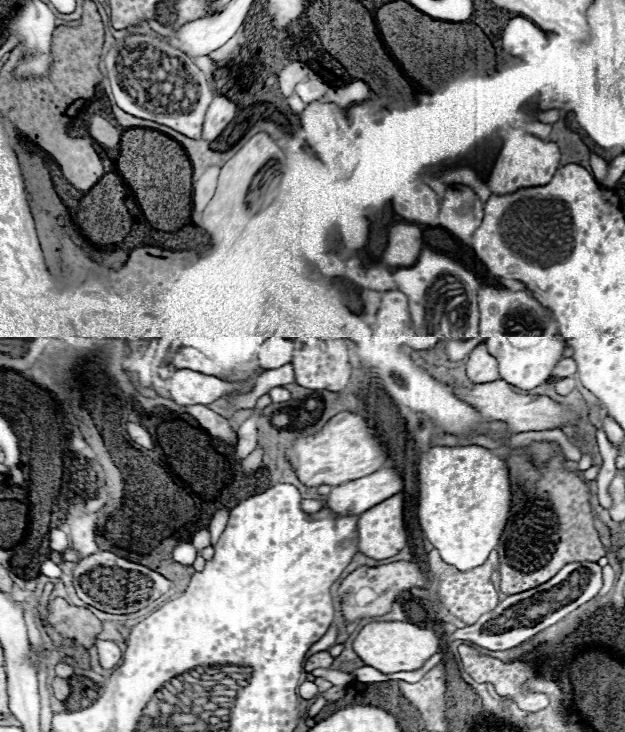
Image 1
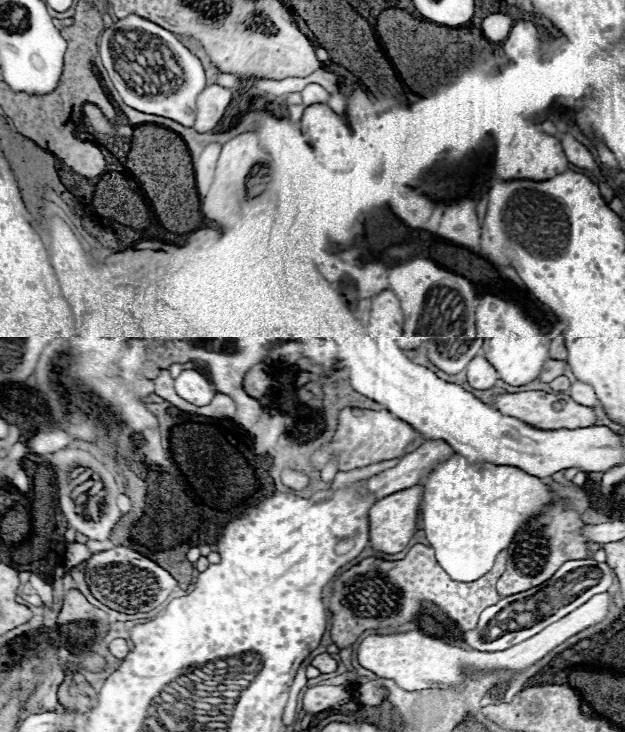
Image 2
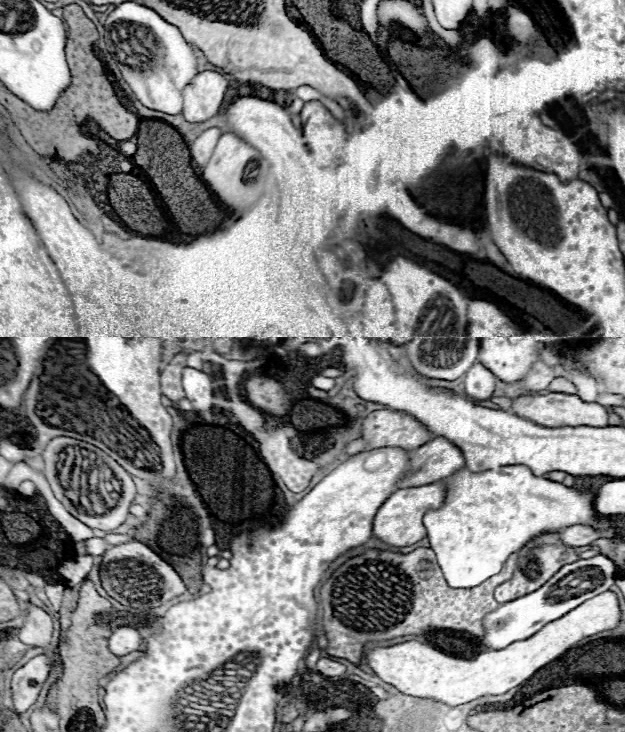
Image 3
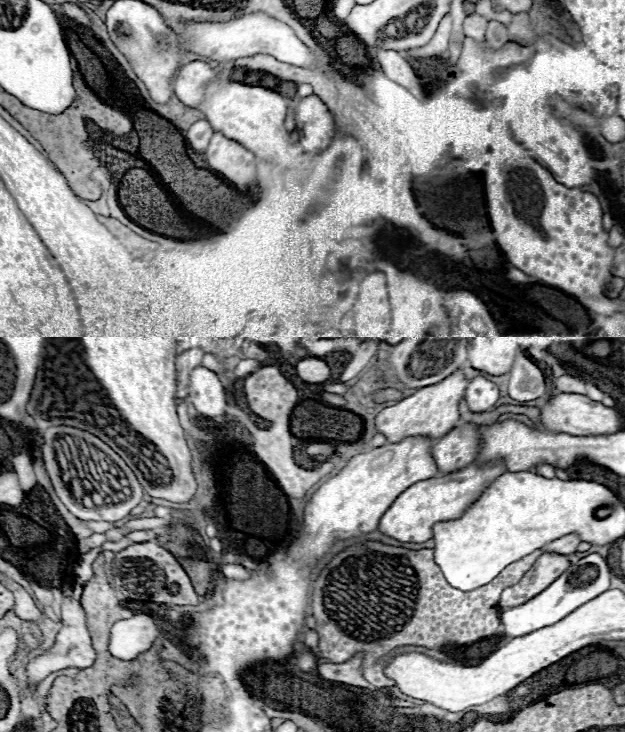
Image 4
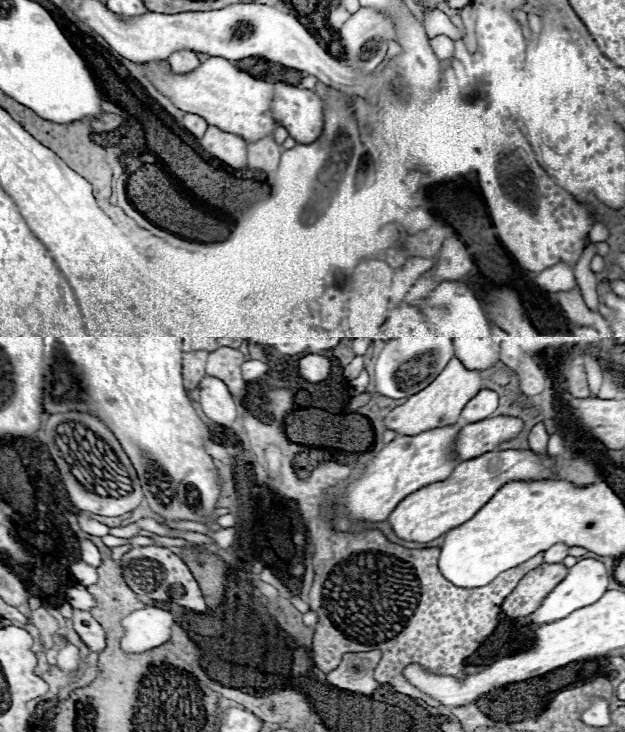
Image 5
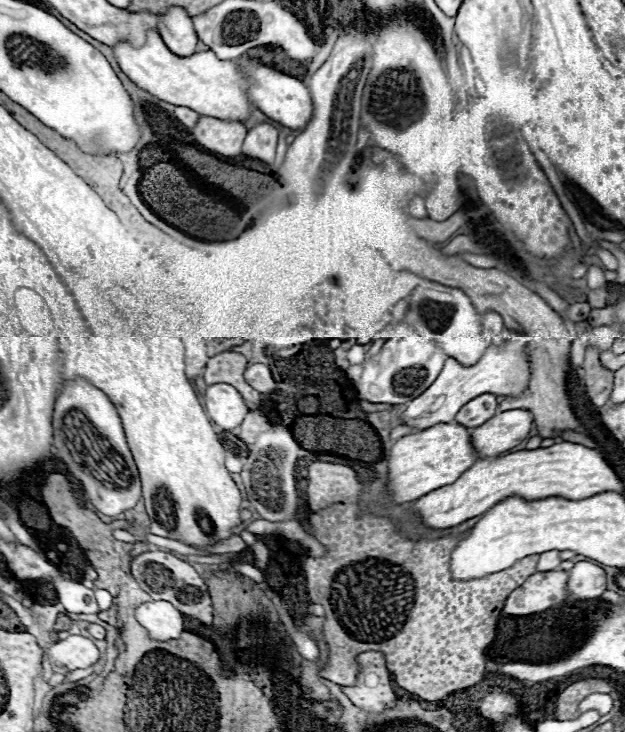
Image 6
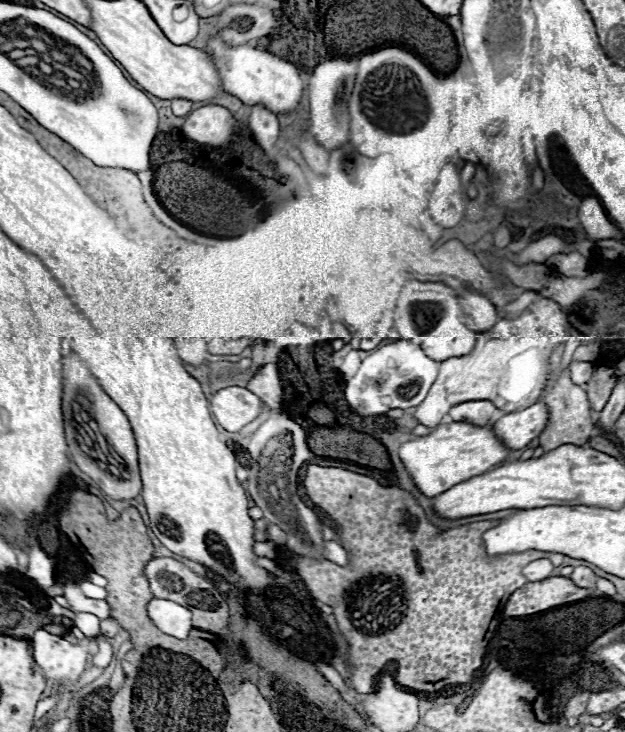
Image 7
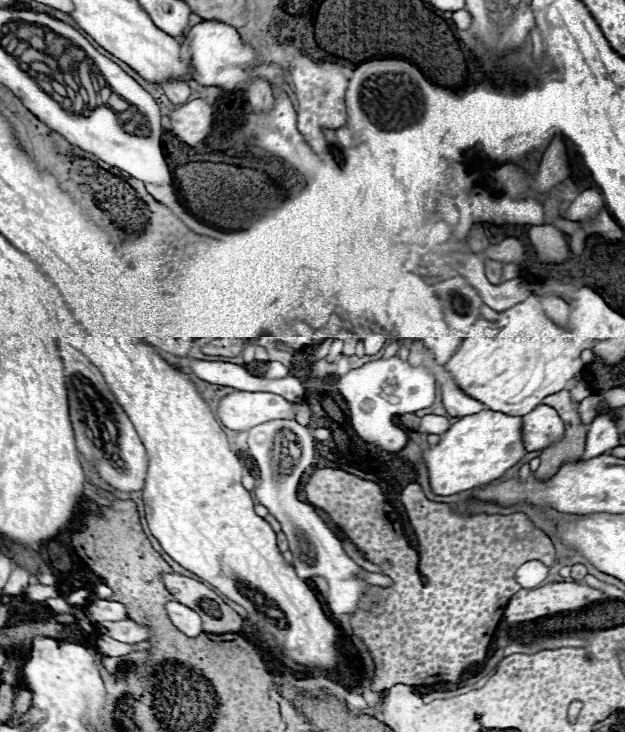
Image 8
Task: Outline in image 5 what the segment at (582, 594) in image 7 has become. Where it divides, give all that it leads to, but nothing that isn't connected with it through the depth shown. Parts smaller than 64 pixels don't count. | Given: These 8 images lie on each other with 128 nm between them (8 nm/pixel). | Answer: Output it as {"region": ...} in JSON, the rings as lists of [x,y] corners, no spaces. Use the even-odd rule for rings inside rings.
{"region":[[[540,564],[536,570],[530,570],[512,594],[500,606],[502,612],[510,618],[520,618],[532,614],[540,602],[566,578],[568,568],[564,564]]]}

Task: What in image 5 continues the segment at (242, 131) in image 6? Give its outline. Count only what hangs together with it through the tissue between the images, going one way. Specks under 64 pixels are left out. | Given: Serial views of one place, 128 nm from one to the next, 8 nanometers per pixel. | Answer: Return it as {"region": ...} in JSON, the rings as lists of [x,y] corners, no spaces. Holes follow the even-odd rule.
{"region":[[[208,126],[206,134],[200,138],[200,146],[214,158],[222,160],[232,168],[246,168],[246,142],[236,134],[222,132],[216,126]]]}

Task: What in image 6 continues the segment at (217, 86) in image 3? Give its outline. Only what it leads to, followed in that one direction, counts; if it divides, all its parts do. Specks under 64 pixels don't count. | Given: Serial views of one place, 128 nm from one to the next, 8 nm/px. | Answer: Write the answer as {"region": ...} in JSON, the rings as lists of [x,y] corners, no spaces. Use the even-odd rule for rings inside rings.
{"region":[[[170,6],[166,12],[158,14],[160,36],[166,46],[178,56],[190,56],[196,52],[196,30],[192,26],[192,16],[182,6]]]}

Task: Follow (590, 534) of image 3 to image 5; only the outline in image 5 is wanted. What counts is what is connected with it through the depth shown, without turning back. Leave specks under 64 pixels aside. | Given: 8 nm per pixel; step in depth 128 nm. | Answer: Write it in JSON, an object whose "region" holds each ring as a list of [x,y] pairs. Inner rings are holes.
{"region":[[[556,544],[544,552],[544,564],[556,564],[562,562],[568,556],[568,546],[566,544]]]}

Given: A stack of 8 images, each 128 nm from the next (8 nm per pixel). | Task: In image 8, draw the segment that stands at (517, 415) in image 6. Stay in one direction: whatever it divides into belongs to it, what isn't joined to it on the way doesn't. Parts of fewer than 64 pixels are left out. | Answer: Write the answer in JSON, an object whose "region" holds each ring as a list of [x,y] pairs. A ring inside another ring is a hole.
{"region":[[[536,406],[530,414],[524,418],[524,446],[528,452],[544,450],[564,436],[564,422],[550,406]]]}

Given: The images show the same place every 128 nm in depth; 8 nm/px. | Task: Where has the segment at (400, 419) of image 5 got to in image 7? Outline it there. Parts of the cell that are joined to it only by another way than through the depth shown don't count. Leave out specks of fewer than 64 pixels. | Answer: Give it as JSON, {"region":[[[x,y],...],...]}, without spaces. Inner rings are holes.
{"region":[[[538,298],[520,316],[498,320],[490,332],[478,336],[470,354],[448,358],[440,364],[438,378],[426,400],[416,406],[414,418],[434,428],[452,406],[468,400],[490,400],[504,412],[516,412],[536,404],[550,376],[550,354],[566,342],[562,316],[566,314],[552,300]]]}

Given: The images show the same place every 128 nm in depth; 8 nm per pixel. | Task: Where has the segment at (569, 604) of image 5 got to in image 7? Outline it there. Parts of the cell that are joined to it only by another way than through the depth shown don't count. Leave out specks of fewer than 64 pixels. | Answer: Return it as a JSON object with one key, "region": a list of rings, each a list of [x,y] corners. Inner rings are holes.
{"region":[[[578,566],[578,568],[574,568],[570,580],[574,580],[574,584],[580,586],[580,588],[592,588],[594,580],[596,580],[596,574],[586,566]]]}

